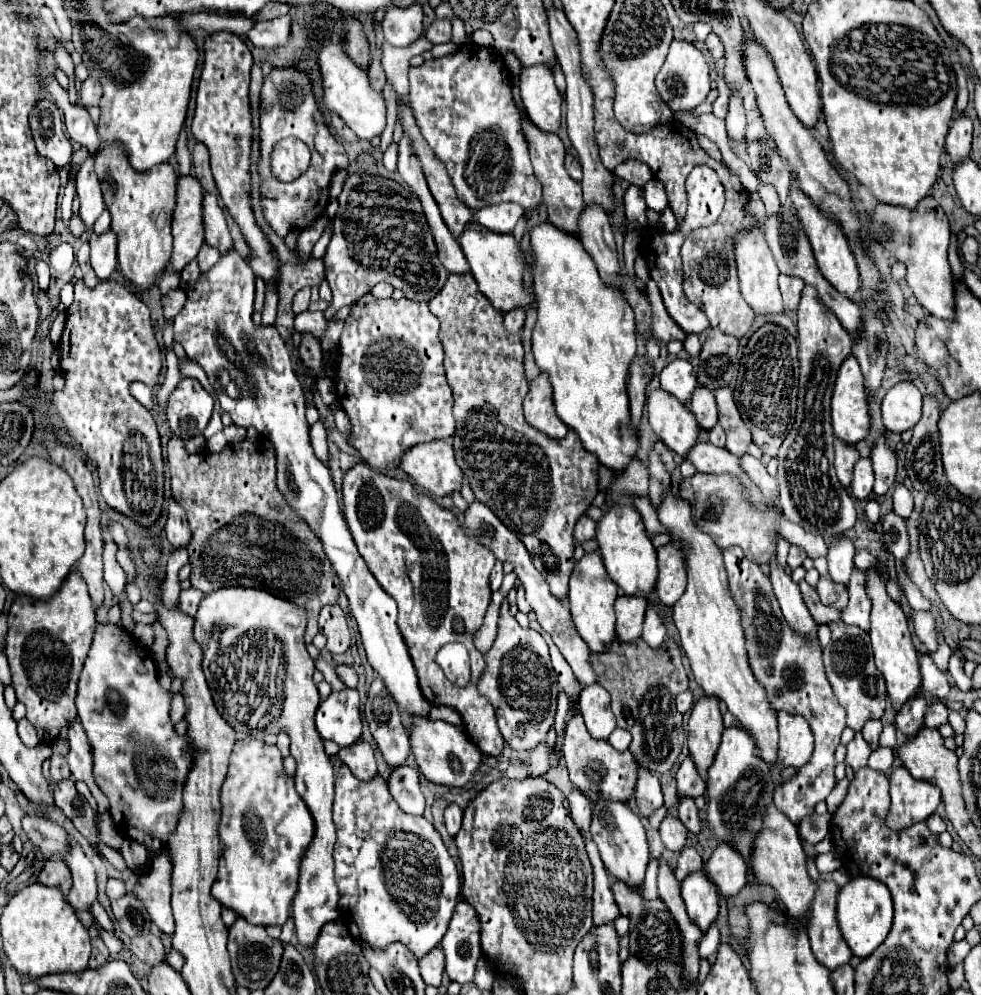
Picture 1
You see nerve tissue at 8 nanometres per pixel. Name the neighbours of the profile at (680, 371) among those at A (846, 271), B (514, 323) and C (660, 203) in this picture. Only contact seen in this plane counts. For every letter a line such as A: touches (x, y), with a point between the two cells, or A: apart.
A: apart
B: apart
C: apart

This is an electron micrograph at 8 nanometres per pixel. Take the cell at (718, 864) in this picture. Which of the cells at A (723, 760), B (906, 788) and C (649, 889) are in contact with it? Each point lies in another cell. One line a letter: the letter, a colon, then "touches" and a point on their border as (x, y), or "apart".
A: touches (737, 850)
B: apart
C: apart

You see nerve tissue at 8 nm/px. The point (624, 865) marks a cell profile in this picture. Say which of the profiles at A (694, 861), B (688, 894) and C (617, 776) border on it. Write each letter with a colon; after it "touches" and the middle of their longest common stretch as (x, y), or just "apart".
A: apart
B: apart
C: touches (609, 800)

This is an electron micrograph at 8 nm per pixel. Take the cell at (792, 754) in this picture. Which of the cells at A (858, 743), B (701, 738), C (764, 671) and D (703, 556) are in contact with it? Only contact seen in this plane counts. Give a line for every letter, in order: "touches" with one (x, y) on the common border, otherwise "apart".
A: apart
B: apart
C: touches (809, 727)
D: touches (778, 740)

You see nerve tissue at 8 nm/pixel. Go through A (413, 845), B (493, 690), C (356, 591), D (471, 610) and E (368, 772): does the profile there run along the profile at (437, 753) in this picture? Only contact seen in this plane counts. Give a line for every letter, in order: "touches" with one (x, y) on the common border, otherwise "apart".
A: apart
B: apart
C: touches (419, 719)
D: touches (473, 742)
E: apart

